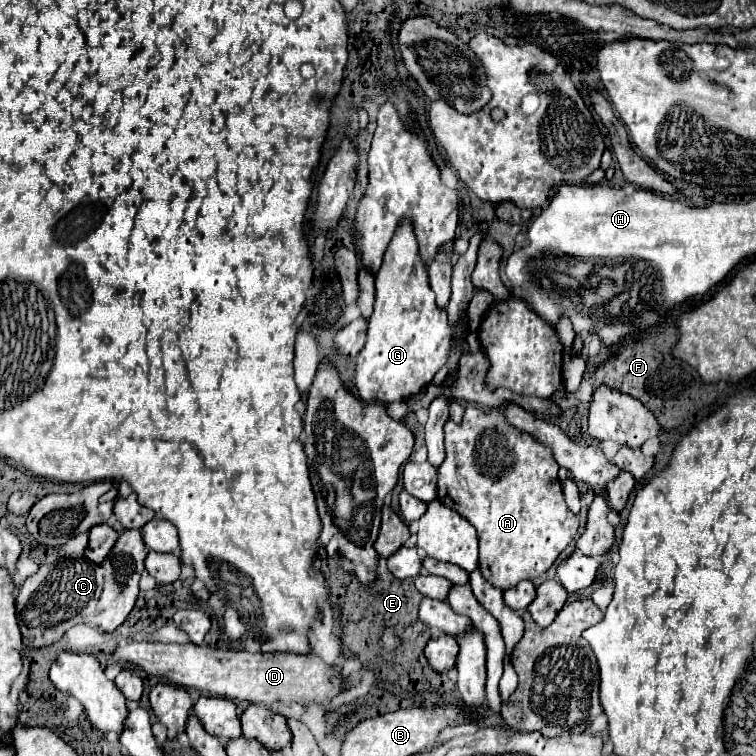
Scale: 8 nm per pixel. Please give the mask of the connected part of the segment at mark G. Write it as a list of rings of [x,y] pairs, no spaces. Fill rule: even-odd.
[[[405,219],[395,229],[395,235],[383,255],[381,269],[375,275],[375,311],[369,317],[369,335],[367,343],[357,355],[355,367],[355,391],[361,401],[367,403],[391,403],[407,401],[417,395],[425,385],[429,385],[435,373],[447,363],[451,349],[451,327],[447,321],[447,311],[439,309],[435,303],[435,293],[429,287],[427,267],[419,255],[417,237],[413,233],[413,223]]]

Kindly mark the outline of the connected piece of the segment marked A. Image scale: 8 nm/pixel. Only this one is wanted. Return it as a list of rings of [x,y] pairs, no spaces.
[[[467,405],[461,423],[455,423],[451,419],[445,423],[445,453],[447,453],[447,457],[445,457],[443,465],[439,467],[439,471],[437,471],[437,499],[443,505],[447,505],[449,509],[455,509],[461,517],[465,517],[477,529],[477,537],[479,537],[479,571],[483,573],[483,577],[489,583],[493,583],[493,585],[497,585],[499,589],[505,591],[505,589],[517,585],[523,579],[531,581],[531,579],[543,575],[553,565],[553,561],[559,557],[559,553],[575,539],[577,527],[579,527],[579,519],[573,513],[569,513],[569,507],[565,507],[563,493],[561,493],[561,483],[559,483],[559,477],[557,477],[559,465],[557,465],[557,461],[553,457],[553,451],[549,447],[541,445],[533,435],[517,431],[513,425],[509,425],[501,409],[489,409],[485,413],[481,407]]]

